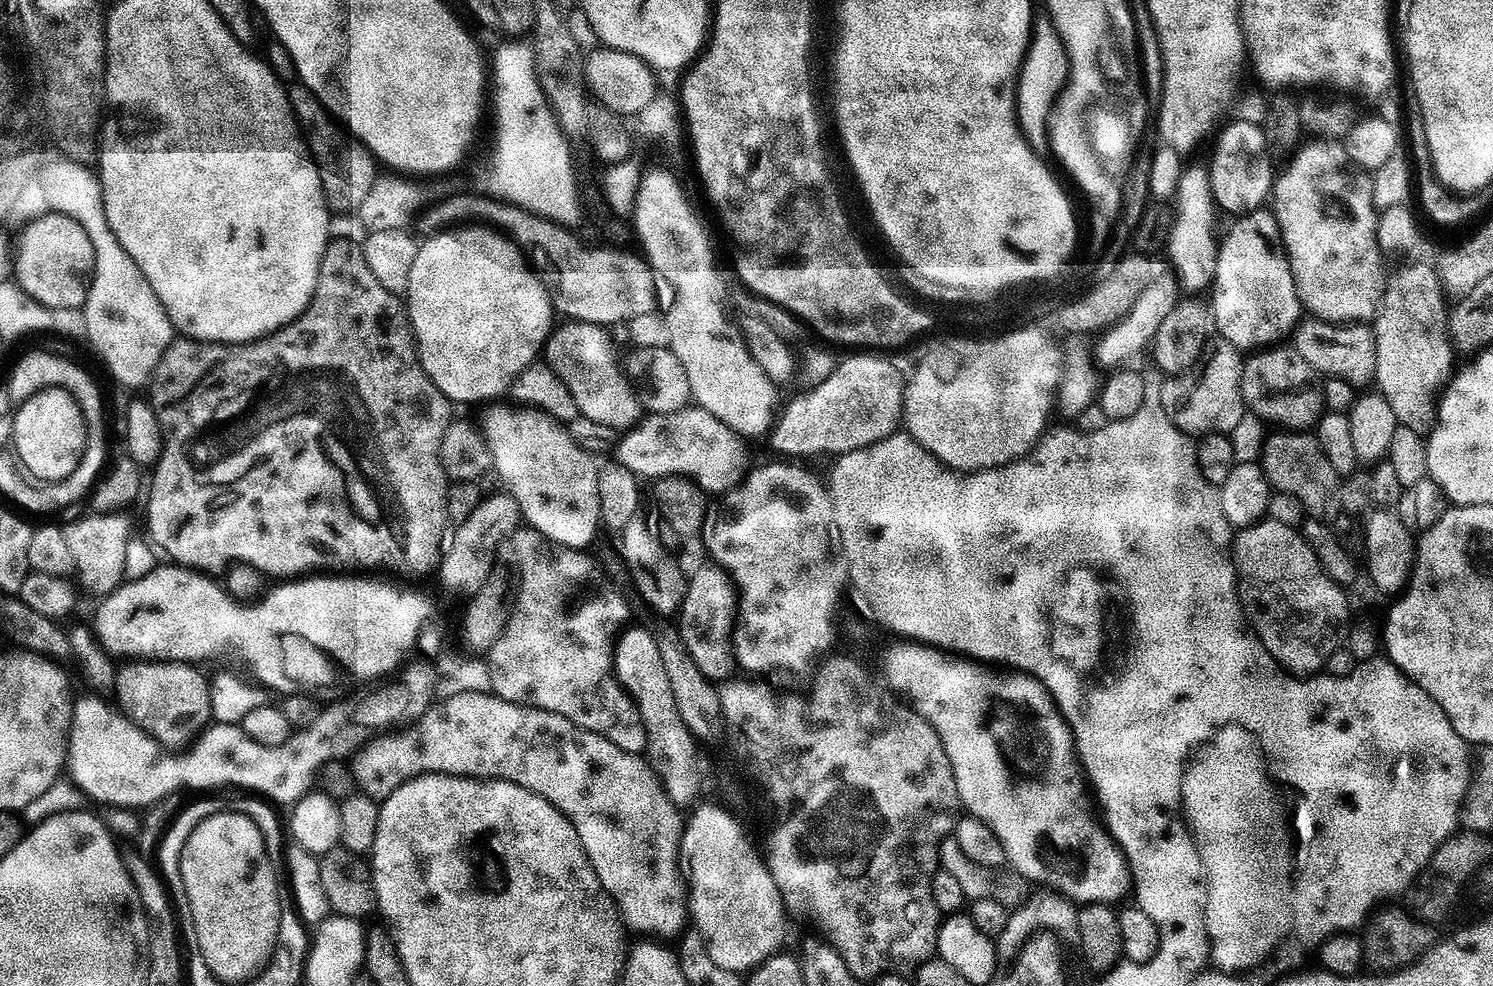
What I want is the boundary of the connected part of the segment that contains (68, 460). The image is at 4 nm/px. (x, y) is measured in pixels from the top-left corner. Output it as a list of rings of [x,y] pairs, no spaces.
[[[48,388],[23,401],[17,408],[20,409],[12,420],[11,447],[23,471],[40,482],[66,479],[80,465],[84,457],[84,446],[88,443],[82,410],[72,395],[60,388]]]

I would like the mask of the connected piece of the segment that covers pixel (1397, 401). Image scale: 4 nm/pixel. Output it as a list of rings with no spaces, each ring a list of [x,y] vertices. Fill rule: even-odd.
[[[1404,262],[1404,265],[1397,270],[1396,273],[1389,275],[1384,281],[1384,293],[1380,299],[1380,309],[1377,310],[1374,317],[1374,331],[1376,334],[1376,374],[1374,377],[1375,383],[1381,395],[1387,397],[1392,409],[1396,414],[1396,423],[1401,428],[1409,428],[1421,434],[1431,432],[1433,424],[1436,423],[1436,405],[1438,403],[1438,393],[1441,391],[1442,385],[1447,379],[1448,373],[1453,369],[1452,351],[1454,345],[1448,334],[1448,318],[1450,315],[1449,305],[1444,305],[1444,296],[1446,297],[1445,289],[1440,283],[1440,278],[1436,274],[1436,269],[1431,263],[1428,264],[1412,264],[1416,262]]]

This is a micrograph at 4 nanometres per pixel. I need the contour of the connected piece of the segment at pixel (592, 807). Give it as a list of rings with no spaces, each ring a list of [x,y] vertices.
[[[474,692],[454,694],[445,699],[442,705],[444,705],[444,708],[429,710],[419,723],[415,726],[407,727],[406,729],[408,730],[406,732],[388,736],[374,744],[373,742],[369,743],[365,749],[351,757],[352,776],[355,777],[356,785],[363,795],[370,797],[374,801],[383,802],[387,796],[394,794],[394,790],[398,790],[398,786],[402,786],[406,781],[415,778],[415,776],[425,776],[428,772],[441,772],[447,776],[470,776],[481,780],[514,782],[518,786],[522,786],[526,790],[546,798],[546,802],[550,802],[550,806],[557,808],[570,822],[570,826],[574,826],[574,830],[578,834],[578,842],[582,842],[582,850],[586,854],[590,866],[594,866],[594,874],[598,874],[598,882],[602,882],[606,894],[616,904],[616,911],[620,913],[621,921],[631,931],[633,928],[634,931],[644,932],[640,934],[647,934],[652,938],[664,938],[660,936],[674,935],[673,937],[675,937],[685,927],[685,925],[683,926],[684,920],[686,924],[690,916],[686,899],[686,884],[682,879],[682,861],[680,859],[680,839],[684,833],[685,817],[682,815],[678,805],[666,794],[662,782],[656,776],[656,771],[648,765],[648,761],[643,755],[633,754],[626,750],[618,750],[618,746],[614,746],[606,738],[602,738],[598,734],[594,734],[590,730],[570,722],[570,718],[562,718],[562,714],[554,714],[541,708],[529,708],[526,704],[506,702],[495,694],[487,695]]]

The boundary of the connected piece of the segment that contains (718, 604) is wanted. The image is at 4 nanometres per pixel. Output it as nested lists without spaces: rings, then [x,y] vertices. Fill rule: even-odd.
[[[702,566],[689,575],[683,606],[678,613],[680,640],[699,675],[709,682],[724,682],[734,669],[730,637],[736,623],[738,596],[728,574],[719,567],[711,567]]]

